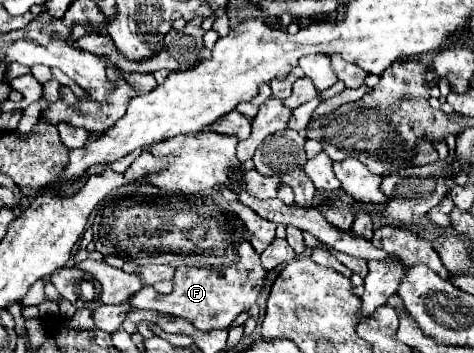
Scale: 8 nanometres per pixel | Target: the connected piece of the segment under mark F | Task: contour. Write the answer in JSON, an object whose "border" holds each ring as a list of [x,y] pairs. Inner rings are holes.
{"border":[[[243,242],[237,250],[237,260],[229,268],[179,266],[175,271],[173,278],[175,288],[171,294],[165,296],[155,292],[153,286],[145,286],[131,298],[131,304],[135,308],[147,308],[157,312],[167,312],[171,316],[181,316],[199,330],[229,328],[231,322],[241,312],[249,312],[249,308],[257,302],[265,278],[267,278],[267,270],[263,270],[259,254],[253,250],[249,242]]]}

